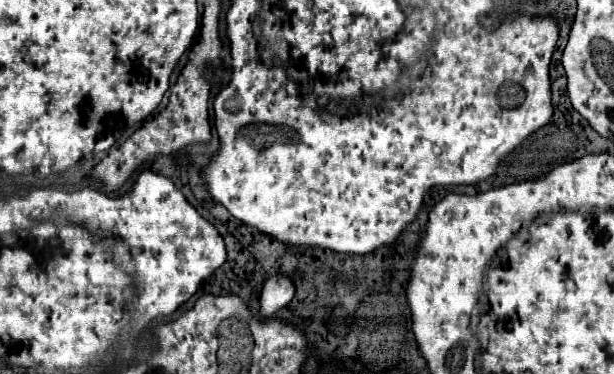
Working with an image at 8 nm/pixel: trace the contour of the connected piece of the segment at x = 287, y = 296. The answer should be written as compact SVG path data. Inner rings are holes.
M273 275L263 283L259 293L259 313L261 317L277 315L295 295L293 283L285 275Z

